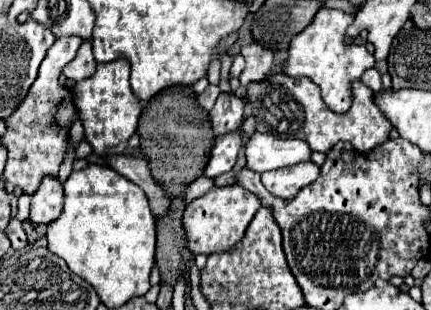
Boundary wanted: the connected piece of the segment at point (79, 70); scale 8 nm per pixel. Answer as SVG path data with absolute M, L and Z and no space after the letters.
M84 41L76 53L76 57L64 67L64 75L72 81L82 81L86 77L90 77L96 69L96 59L92 53L92 43Z

